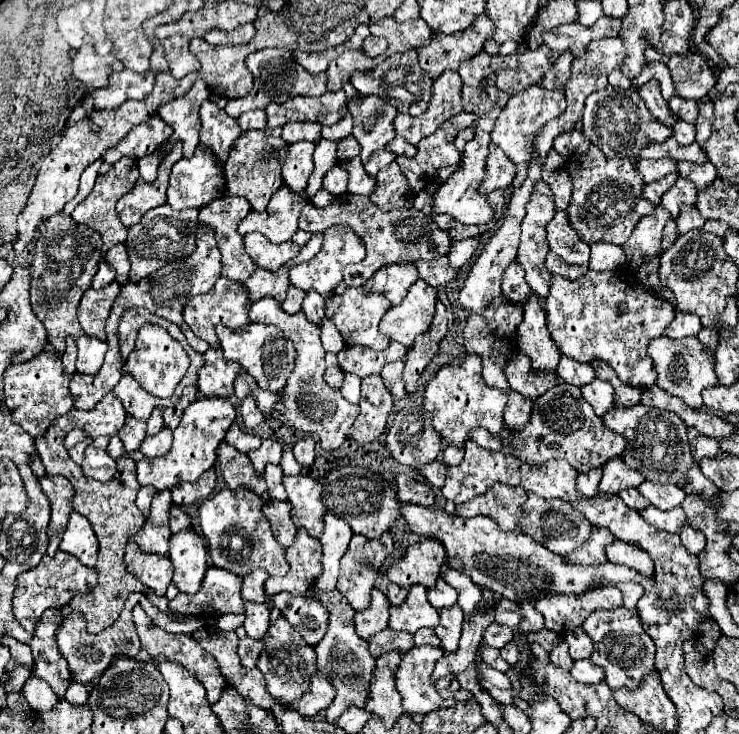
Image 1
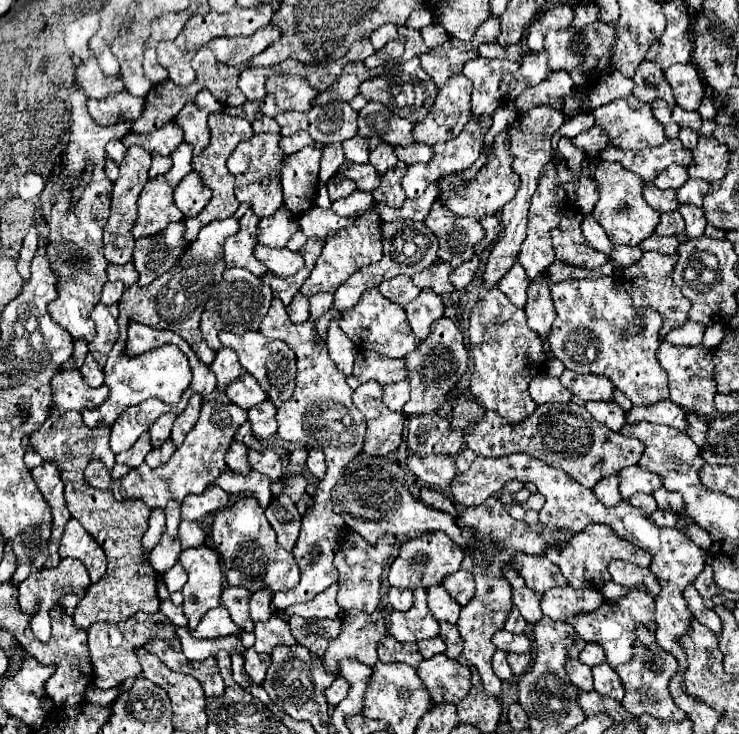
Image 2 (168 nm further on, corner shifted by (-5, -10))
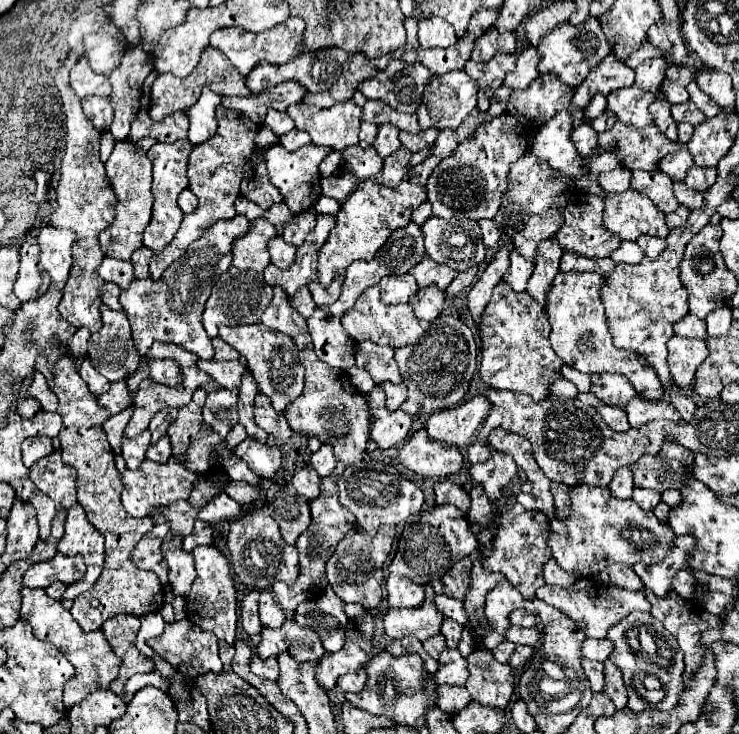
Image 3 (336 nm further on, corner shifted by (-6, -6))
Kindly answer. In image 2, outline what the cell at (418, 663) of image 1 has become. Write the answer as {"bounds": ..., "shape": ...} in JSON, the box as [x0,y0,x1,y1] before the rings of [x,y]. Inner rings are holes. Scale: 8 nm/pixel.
{"bounds":[417,654,471,708],"shape":[[[437,654],[423,660],[417,668],[417,676],[431,694],[431,708],[443,704],[459,704],[471,688],[471,672],[457,660],[449,660],[445,654]]]}

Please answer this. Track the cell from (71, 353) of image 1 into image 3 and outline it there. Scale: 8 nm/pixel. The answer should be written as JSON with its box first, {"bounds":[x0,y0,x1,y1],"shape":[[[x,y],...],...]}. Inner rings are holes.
{"bounds":[68,328,90,358],"shape":[[[78,328],[78,332],[68,340],[68,350],[72,356],[80,358],[86,356],[86,344],[90,338],[90,330],[88,328]]]}

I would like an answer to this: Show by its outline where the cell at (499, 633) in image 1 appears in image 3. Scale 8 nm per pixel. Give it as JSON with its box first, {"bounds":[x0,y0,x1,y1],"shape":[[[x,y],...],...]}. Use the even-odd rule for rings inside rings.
{"bounds":[506,626,540,646],"shape":[[[510,626],[506,632],[506,640],[514,642],[514,644],[528,644],[528,646],[536,646],[540,638],[538,628],[520,628],[520,626]]]}

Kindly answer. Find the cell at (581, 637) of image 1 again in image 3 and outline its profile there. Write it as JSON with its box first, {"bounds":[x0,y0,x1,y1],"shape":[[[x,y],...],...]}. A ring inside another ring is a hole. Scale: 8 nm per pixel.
{"bounds":[582,638,614,662],"shape":[[[586,638],[584,644],[582,644],[582,654],[584,654],[584,658],[588,658],[588,660],[604,662],[604,660],[610,658],[612,648],[614,648],[614,644],[612,644],[608,638],[600,638],[600,640],[596,640],[596,638]]]}

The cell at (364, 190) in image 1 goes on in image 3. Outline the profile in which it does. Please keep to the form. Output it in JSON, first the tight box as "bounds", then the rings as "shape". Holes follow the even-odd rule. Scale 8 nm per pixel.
{"bounds":[340,146,382,180],"shape":[[[350,146],[342,150],[342,162],[340,166],[346,172],[352,172],[358,180],[376,180],[378,174],[382,172],[382,158],[378,156],[376,148],[360,148],[360,146]]]}

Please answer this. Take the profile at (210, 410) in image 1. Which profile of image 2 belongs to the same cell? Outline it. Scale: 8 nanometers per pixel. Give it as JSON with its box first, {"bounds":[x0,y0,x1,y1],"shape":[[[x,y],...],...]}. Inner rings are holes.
{"bounds":[85,400,247,508],"shape":[[[207,400],[201,406],[201,416],[197,424],[185,436],[185,442],[175,450],[169,462],[163,464],[161,468],[151,470],[147,464],[143,464],[122,479],[117,479],[109,474],[107,466],[103,466],[99,458],[91,458],[91,462],[85,468],[85,480],[93,490],[97,488],[111,490],[113,496],[119,501],[141,498],[149,508],[165,508],[169,500],[183,500],[187,494],[201,494],[217,476],[221,476],[227,470],[225,454],[231,446],[233,434],[245,420],[247,420],[247,412],[243,408],[237,408],[231,402],[225,404],[225,402]]]}

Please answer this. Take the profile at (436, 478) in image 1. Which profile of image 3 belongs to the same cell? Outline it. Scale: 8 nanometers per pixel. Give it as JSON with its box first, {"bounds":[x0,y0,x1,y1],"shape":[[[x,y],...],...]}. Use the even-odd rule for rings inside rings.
{"bounds":[400,428,464,478],"shape":[[[426,428],[416,430],[410,436],[410,440],[402,446],[400,462],[420,476],[438,476],[438,478],[458,474],[460,468],[464,466],[460,450],[452,444],[432,440],[426,434]]]}

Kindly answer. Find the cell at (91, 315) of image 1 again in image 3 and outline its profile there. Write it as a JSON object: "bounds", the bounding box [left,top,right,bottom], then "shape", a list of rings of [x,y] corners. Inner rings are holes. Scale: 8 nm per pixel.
{"bounds":[88,304,140,382],"shape":[[[102,304],[100,308],[102,312],[102,322],[104,326],[100,328],[100,332],[92,334],[90,336],[90,348],[88,348],[88,358],[92,360],[92,366],[102,374],[106,376],[110,382],[116,382],[116,380],[124,380],[128,376],[132,376],[140,364],[140,354],[132,342],[132,330],[130,330],[130,324],[128,324],[128,316],[120,310],[110,310],[108,306]]]}

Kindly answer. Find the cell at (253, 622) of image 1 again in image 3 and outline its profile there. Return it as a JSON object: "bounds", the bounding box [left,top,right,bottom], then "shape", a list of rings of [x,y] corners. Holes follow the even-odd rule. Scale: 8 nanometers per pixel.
{"bounds":[258,620,324,662],"shape":[[[286,620],[282,628],[270,630],[262,628],[262,642],[258,644],[258,656],[278,656],[288,652],[296,662],[318,662],[324,656],[324,646],[320,636],[304,626],[298,626],[294,620]]]}

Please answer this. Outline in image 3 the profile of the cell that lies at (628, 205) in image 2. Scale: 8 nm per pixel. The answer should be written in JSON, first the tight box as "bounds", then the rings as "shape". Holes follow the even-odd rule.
{"bounds":[604,188,670,240],"shape":[[[632,188],[622,194],[606,196],[604,222],[606,228],[622,240],[636,240],[640,234],[666,238],[670,232],[666,226],[666,216],[658,212],[646,196],[634,192]]]}

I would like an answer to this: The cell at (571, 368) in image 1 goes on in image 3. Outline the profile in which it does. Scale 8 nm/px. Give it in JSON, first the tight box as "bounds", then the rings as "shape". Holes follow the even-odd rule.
{"bounds":[592,374,638,408],"shape":[[[602,374],[602,376],[592,376],[592,394],[596,394],[604,404],[610,406],[620,406],[626,408],[626,404],[638,396],[630,380],[626,376],[618,374]]]}

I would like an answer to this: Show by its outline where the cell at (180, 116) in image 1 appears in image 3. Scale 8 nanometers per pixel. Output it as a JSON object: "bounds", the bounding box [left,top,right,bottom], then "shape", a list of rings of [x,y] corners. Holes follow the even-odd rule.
{"bounds":[188,88,222,144],"shape":[[[204,88],[198,102],[188,110],[188,118],[190,118],[188,140],[190,140],[190,144],[204,142],[216,134],[218,122],[216,122],[214,112],[216,112],[216,106],[220,104],[220,100],[222,98],[218,94],[214,94],[210,88]]]}

